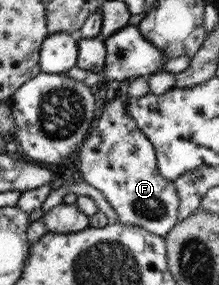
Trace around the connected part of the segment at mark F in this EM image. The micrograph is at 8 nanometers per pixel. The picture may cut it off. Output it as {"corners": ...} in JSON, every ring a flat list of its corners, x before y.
{"corners":[[109,98,95,128,76,151,76,156,73,155,76,171,87,185,102,191,118,214,119,223,140,226,154,235,166,236,179,221,176,185,160,175,155,149,128,114,126,100]]}

